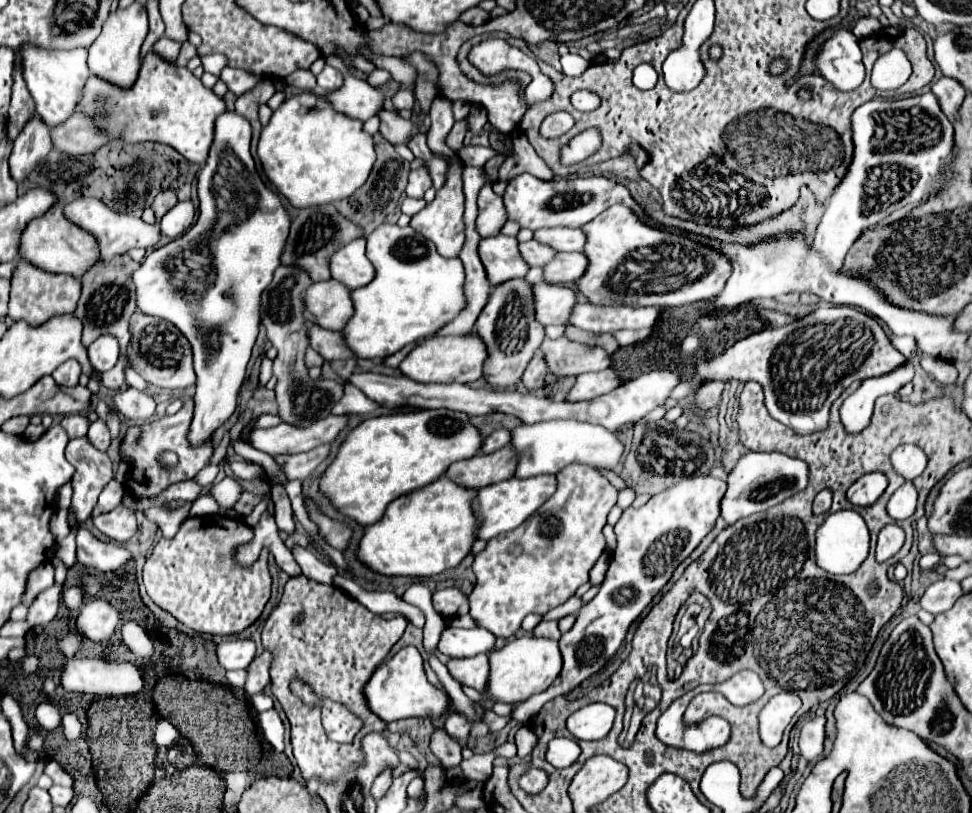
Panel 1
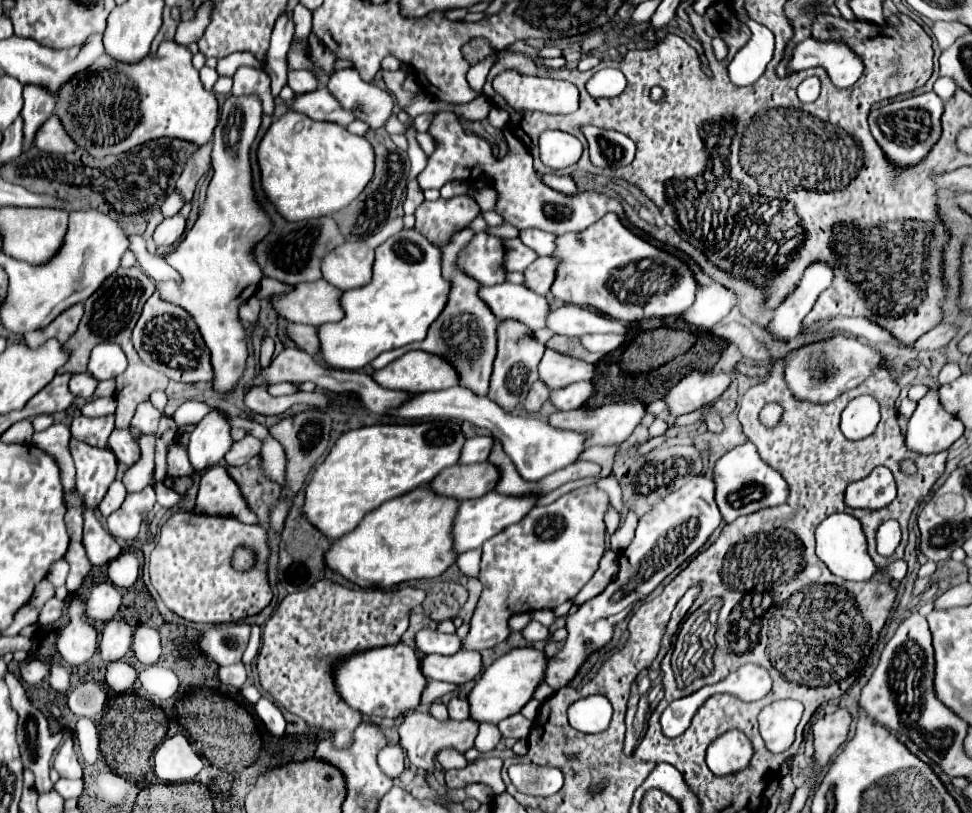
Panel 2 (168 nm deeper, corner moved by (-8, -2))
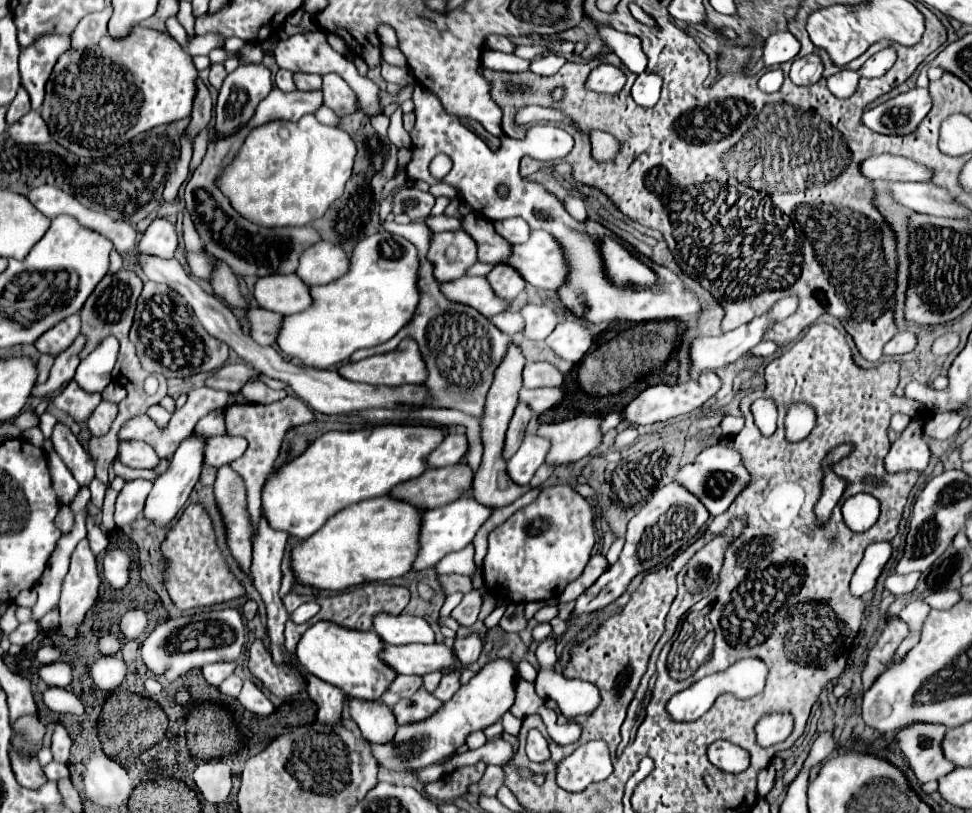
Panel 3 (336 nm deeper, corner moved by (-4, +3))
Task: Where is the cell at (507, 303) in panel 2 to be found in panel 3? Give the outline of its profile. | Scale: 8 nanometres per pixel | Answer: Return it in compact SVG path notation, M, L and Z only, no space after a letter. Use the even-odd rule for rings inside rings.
M462 277L462 279L450 281L450 283L442 283L442 291L448 299L454 299L458 303L466 303L486 317L494 317L498 313L504 313L514 303L512 299L498 297L492 291L486 277Z

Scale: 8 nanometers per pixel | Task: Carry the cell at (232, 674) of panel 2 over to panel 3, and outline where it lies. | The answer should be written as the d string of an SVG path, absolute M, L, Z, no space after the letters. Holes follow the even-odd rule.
M222 661L222 663L212 663L202 667L202 675L206 677L206 681L214 687L220 687L224 679L228 679L236 669L234 661Z

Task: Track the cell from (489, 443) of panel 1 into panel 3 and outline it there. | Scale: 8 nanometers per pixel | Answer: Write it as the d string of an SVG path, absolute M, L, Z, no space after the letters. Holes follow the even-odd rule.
M450 433L446 435L446 441L442 441L442 445L430 455L428 463L430 467L444 467L444 465L456 465L462 461L462 457L466 455L466 435L458 435L458 433Z

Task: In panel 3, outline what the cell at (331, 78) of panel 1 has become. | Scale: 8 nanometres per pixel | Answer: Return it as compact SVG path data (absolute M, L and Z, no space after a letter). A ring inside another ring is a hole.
M336 73L324 75L324 85L322 85L322 93L324 93L324 105L330 107L336 115L344 117L344 115L352 115L360 109L358 97L354 95L354 91L350 91L350 85Z

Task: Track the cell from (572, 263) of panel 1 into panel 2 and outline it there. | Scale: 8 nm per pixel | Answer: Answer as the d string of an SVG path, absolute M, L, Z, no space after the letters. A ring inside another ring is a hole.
M538 256L530 268L524 272L524 286L532 292L538 292L540 296L546 296L550 292L550 284L554 282L558 262L550 256Z

